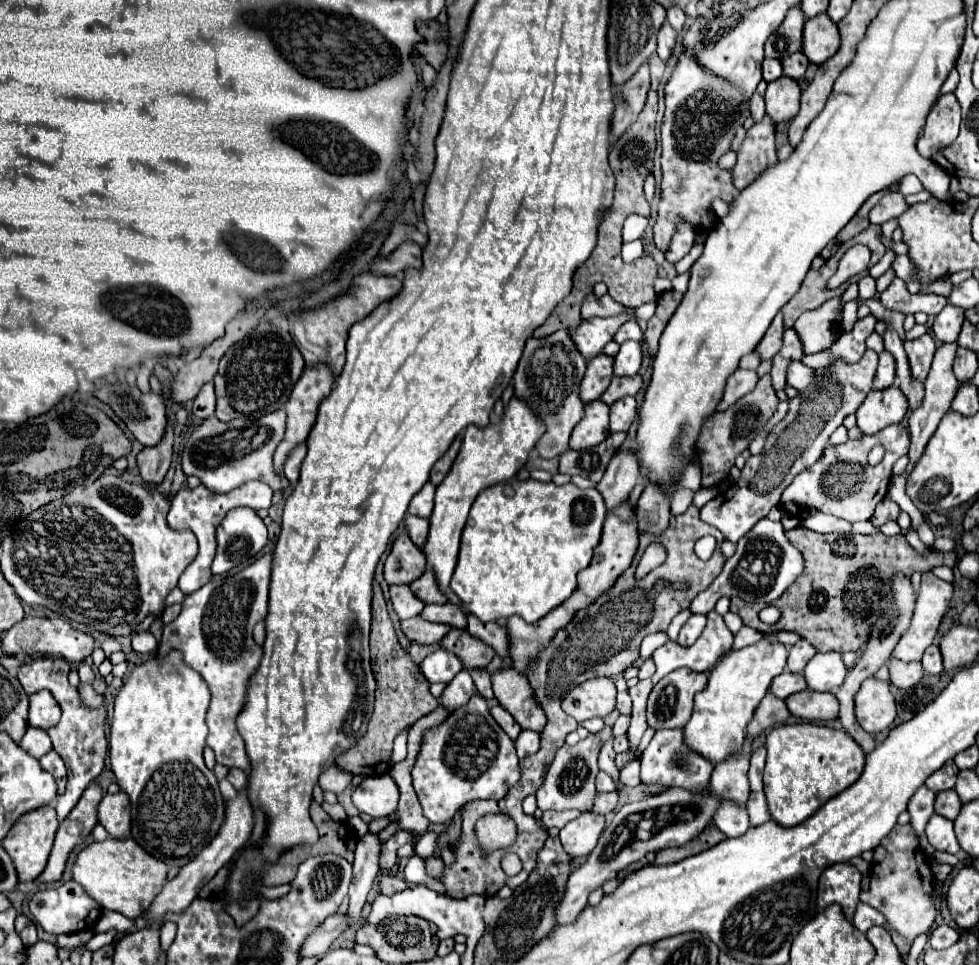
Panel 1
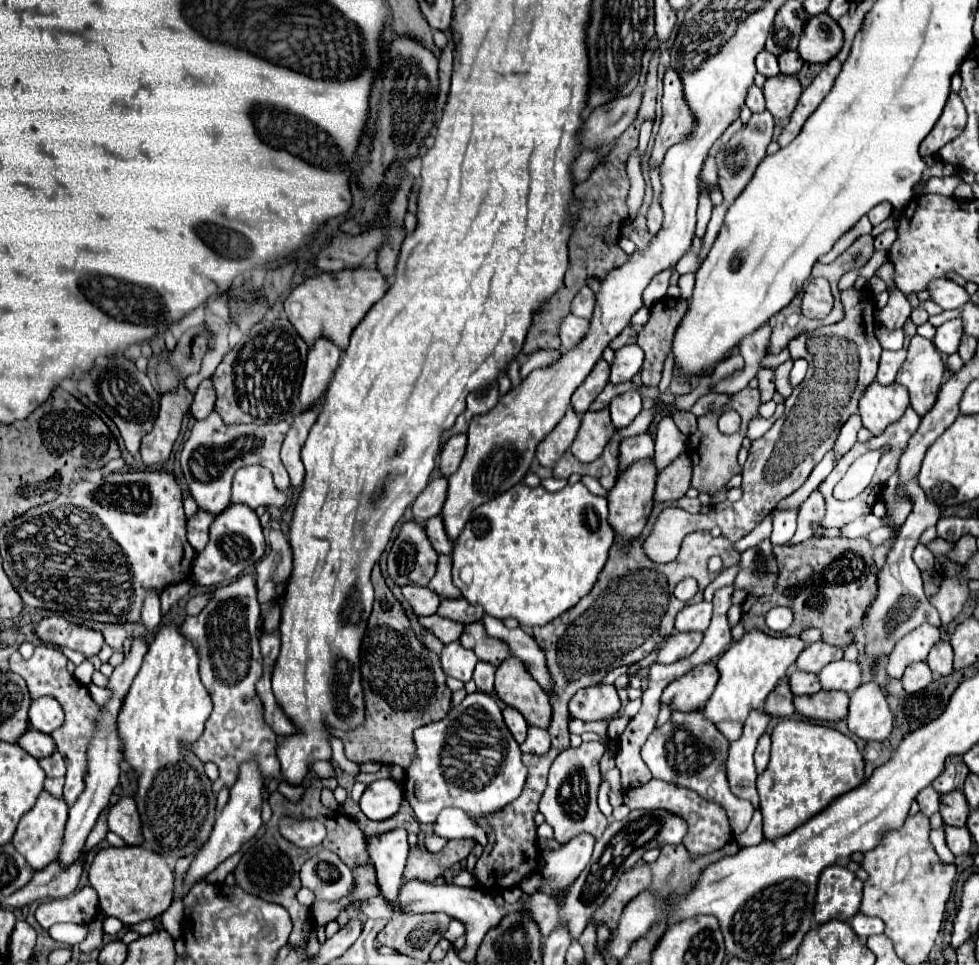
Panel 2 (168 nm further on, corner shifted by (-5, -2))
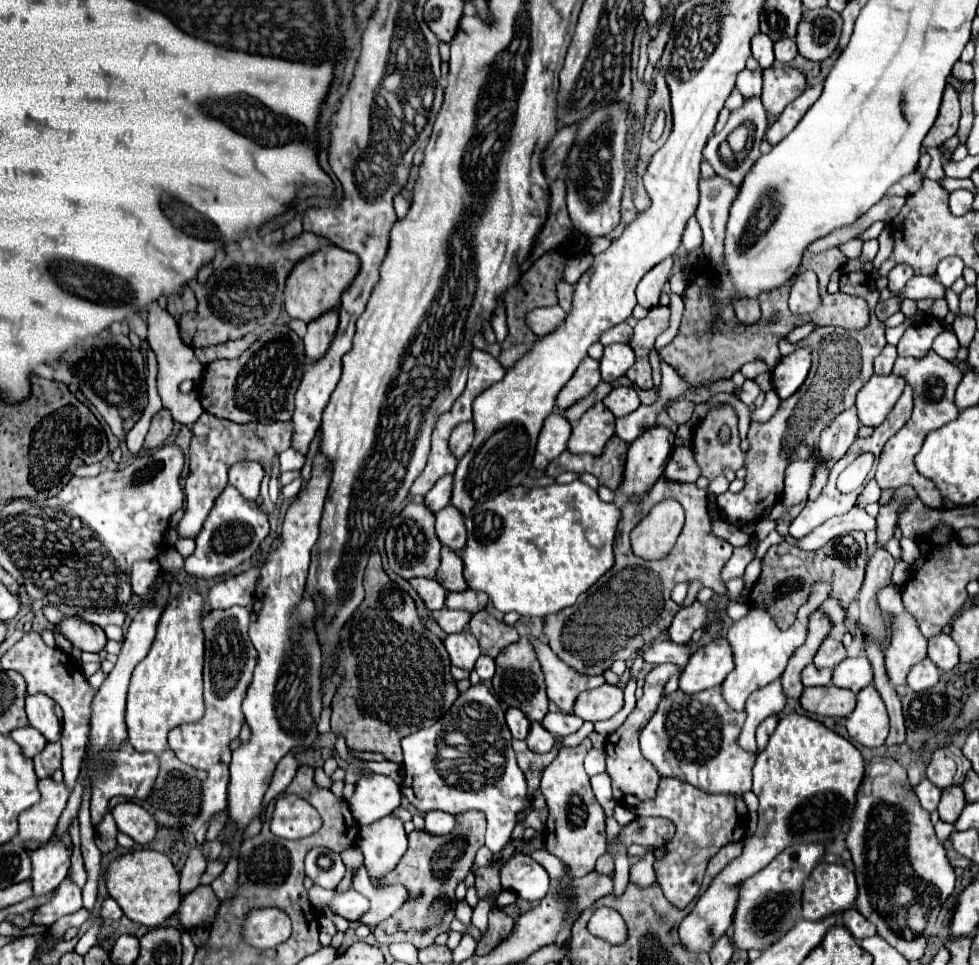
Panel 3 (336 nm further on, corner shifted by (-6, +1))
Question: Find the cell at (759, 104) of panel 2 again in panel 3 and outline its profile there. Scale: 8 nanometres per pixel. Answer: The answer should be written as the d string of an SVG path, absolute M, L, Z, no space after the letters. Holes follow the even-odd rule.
M755 68L755 70L741 70L739 76L737 76L737 86L741 90L741 94L747 98L747 96L759 96L761 94L761 74L763 74L763 68Z

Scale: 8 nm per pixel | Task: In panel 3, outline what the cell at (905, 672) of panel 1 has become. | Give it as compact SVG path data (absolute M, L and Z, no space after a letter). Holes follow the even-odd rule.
M925 658L923 662L915 664L907 676L907 684L911 690L919 692L919 690L927 690L931 686L935 686L939 682L939 668L929 660Z

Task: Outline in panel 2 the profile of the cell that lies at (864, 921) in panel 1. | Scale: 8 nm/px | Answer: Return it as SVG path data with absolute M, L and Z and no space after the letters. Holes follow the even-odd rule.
M856 913L852 917L850 925L862 941L864 941L864 937L870 937L870 935L876 935L876 933L884 931L884 921L882 919L870 917L870 915L864 915L864 913Z

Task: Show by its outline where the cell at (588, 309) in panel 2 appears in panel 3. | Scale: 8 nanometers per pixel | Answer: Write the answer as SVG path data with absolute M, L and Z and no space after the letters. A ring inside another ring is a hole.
M559 282L557 284L557 304L567 312L571 308L571 294L573 294L573 286L567 282Z

